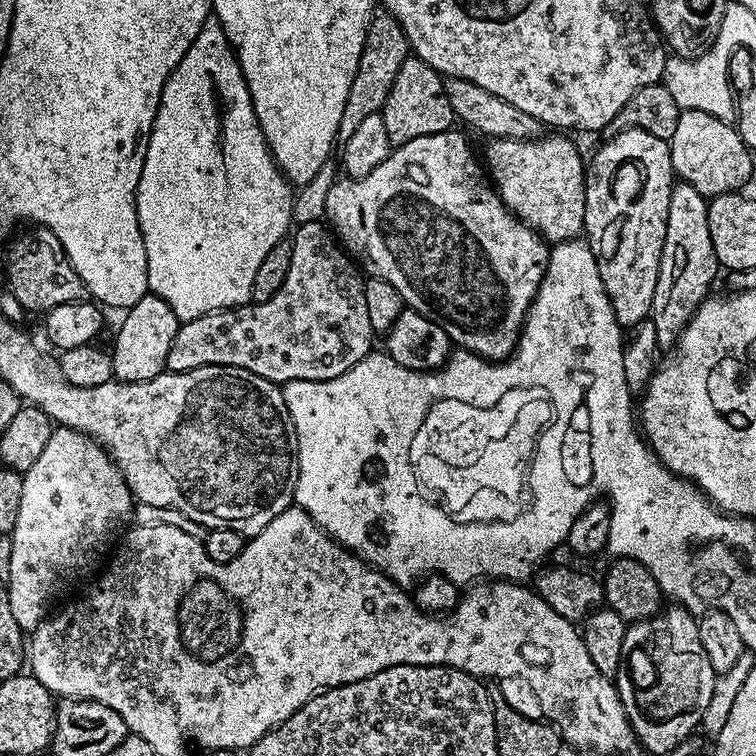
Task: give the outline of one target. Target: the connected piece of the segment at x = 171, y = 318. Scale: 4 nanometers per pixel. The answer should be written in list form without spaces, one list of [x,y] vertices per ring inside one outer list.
[[[149,294],[143,296],[133,308],[127,309],[123,316],[124,321],[116,332],[116,341],[110,347],[113,377],[126,382],[146,382],[165,372],[174,334],[182,323],[174,310],[170,310],[162,298]]]

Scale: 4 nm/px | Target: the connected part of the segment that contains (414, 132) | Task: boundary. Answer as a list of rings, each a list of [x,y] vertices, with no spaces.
[[[404,60],[402,70],[398,70],[398,78],[394,78],[394,86],[386,98],[382,115],[386,122],[386,134],[390,134],[393,146],[449,131],[453,127],[454,117],[450,110],[445,77],[435,72],[425,60]]]

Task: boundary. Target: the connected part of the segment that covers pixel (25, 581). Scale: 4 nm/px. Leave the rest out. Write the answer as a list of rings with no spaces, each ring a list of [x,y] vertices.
[[[67,426],[52,431],[50,442],[46,442],[42,454],[38,454],[38,462],[34,462],[34,466],[24,473],[22,506],[18,509],[18,522],[14,522],[14,530],[10,533],[12,549],[6,583],[10,610],[14,610],[14,622],[18,622],[21,630],[37,628],[49,615],[48,607],[67,588],[83,580],[91,581],[97,575],[113,547],[112,535],[123,522],[124,515],[131,510],[132,504],[133,494],[115,459],[89,433]]]

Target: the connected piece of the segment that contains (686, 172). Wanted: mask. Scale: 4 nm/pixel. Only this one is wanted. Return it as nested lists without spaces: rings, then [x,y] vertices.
[[[684,108],[681,111],[670,147],[673,173],[683,183],[694,186],[694,190],[706,198],[740,192],[743,184],[752,176],[753,153],[742,142],[735,127],[729,121],[719,120],[717,116],[702,110]]]

